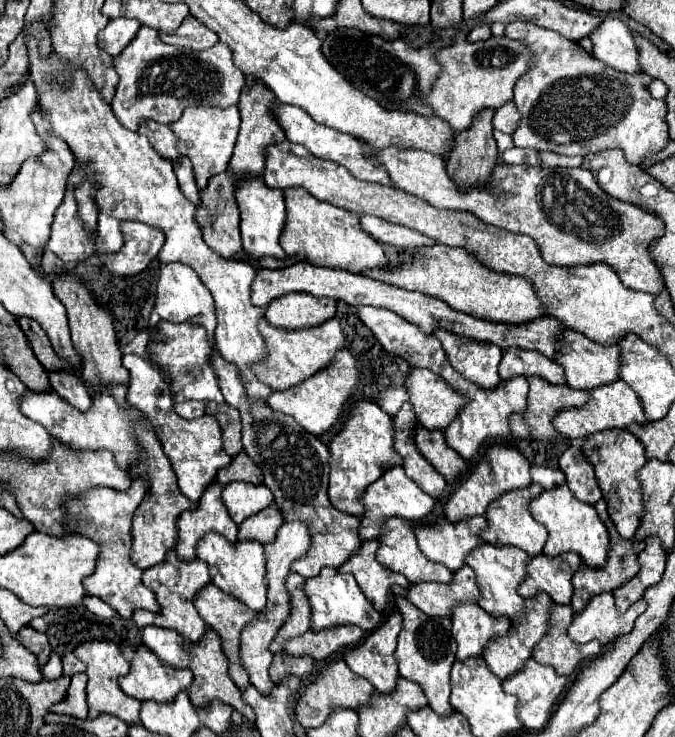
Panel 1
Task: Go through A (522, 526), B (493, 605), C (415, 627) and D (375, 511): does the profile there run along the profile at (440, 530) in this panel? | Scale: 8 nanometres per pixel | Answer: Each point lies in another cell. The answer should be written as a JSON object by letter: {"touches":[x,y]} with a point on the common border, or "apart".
{"A":{"touches":[483,529]},"B":{"touches":[471,551]},"C":"apart","D":{"touches":[420,522]}}

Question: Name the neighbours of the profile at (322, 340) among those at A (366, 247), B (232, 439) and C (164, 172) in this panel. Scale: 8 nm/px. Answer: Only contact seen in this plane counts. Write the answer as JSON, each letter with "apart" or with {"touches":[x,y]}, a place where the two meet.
{"A":"apart","B":"apart","C":{"touches":[263,359]}}

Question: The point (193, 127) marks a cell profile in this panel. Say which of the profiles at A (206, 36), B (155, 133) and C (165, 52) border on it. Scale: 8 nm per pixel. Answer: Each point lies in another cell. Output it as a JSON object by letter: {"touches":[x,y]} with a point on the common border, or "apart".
{"A":"apart","B":{"touches":[175,140]},"C":{"touches":[202,106]}}

